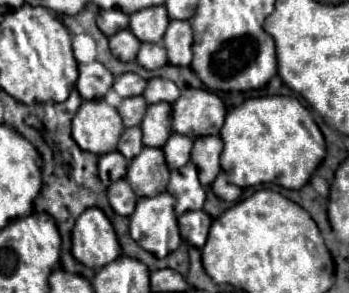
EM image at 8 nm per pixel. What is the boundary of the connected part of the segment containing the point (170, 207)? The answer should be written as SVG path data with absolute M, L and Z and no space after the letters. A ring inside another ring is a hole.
M170 193L142 197L130 215L130 235L142 249L160 259L174 251L182 241L174 213L174 197Z

